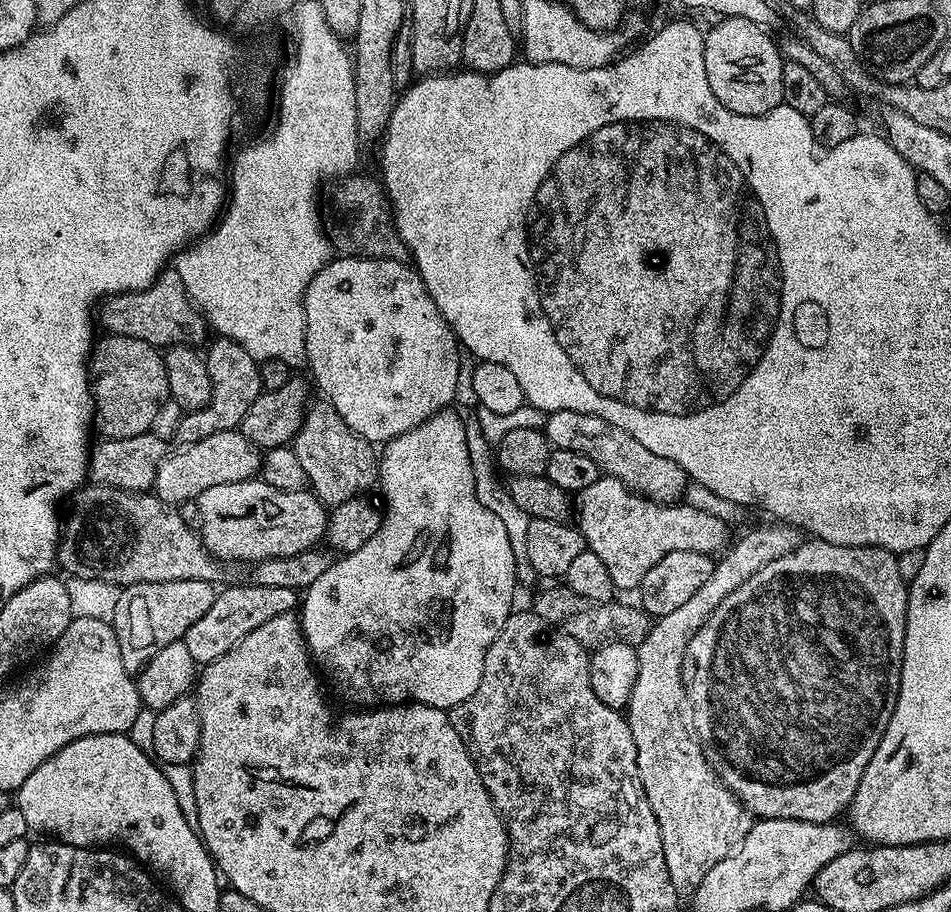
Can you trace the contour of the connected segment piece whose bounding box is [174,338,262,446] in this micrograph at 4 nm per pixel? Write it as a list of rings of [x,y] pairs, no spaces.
[[[227,338],[214,340],[207,345],[209,348],[208,352],[206,351],[210,382],[212,383],[210,402],[197,412],[181,415],[180,425],[174,437],[177,445],[193,444],[202,438],[210,438],[210,434],[233,431],[242,422],[246,410],[250,410],[250,404],[260,396],[262,391],[261,365],[258,361],[238,342]]]

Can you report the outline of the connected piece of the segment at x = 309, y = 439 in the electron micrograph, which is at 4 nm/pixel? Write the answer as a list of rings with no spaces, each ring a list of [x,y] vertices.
[[[317,399],[304,414],[304,425],[298,430],[291,448],[302,462],[304,479],[310,485],[310,491],[325,506],[335,506],[355,496],[365,495],[368,487],[378,480],[378,452],[367,440],[363,440],[334,410],[327,400]]]

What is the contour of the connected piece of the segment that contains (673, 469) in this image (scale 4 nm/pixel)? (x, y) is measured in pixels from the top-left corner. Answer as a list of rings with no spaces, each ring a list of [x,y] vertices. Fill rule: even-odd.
[[[558,410],[547,413],[542,429],[553,448],[574,450],[574,454],[586,454],[590,462],[599,466],[601,473],[618,478],[630,491],[646,496],[657,504],[674,504],[683,497],[690,481],[688,474],[670,458],[662,458],[646,450],[626,430],[598,418],[594,414],[582,414],[578,410]]]

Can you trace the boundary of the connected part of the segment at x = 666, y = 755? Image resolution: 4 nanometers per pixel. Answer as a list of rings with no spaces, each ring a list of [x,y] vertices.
[[[768,522],[772,524],[764,524],[761,528],[752,528],[740,541],[733,543],[731,547],[727,549],[715,561],[710,578],[706,578],[704,585],[692,595],[691,598],[686,601],[682,606],[678,606],[678,610],[673,610],[671,614],[666,614],[665,616],[659,617],[649,627],[646,638],[641,644],[636,648],[636,657],[638,658],[638,678],[634,678],[634,690],[630,694],[628,703],[626,705],[626,719],[628,725],[630,726],[630,734],[634,734],[634,746],[636,747],[636,753],[638,754],[638,768],[639,777],[642,778],[643,789],[646,790],[647,801],[650,802],[651,810],[654,811],[654,816],[659,822],[659,832],[662,834],[663,838],[663,853],[666,854],[666,866],[669,871],[671,884],[674,886],[676,892],[682,896],[688,896],[693,893],[703,880],[704,876],[718,864],[718,862],[726,859],[732,853],[737,850],[742,841],[745,840],[747,832],[751,829],[754,820],[751,812],[741,803],[739,799],[721,781],[718,779],[716,772],[711,766],[709,766],[708,759],[705,757],[703,751],[701,751],[699,743],[691,735],[688,736],[686,733],[680,729],[680,708],[682,712],[682,705],[685,703],[684,698],[684,683],[682,682],[682,662],[684,661],[684,651],[686,646],[690,642],[690,638],[697,632],[697,630],[704,625],[706,618],[712,613],[718,606],[718,602],[722,602],[722,598],[726,594],[730,594],[734,590],[738,590],[738,586],[742,586],[742,582],[746,582],[746,578],[750,578],[750,574],[754,574],[762,566],[766,566],[766,562],[774,562],[774,558],[782,558],[782,554],[790,554],[797,548],[802,542],[802,532],[801,529],[796,528],[792,524],[786,524],[783,522]]]

